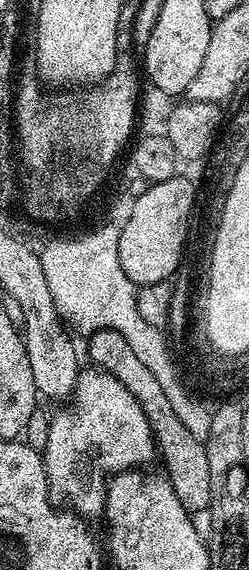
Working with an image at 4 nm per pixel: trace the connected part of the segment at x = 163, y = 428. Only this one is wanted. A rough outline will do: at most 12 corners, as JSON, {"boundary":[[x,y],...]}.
{"boundary":[[87,336],[88,355],[134,395],[159,462],[190,513],[209,510],[206,449],[125,337]]}

